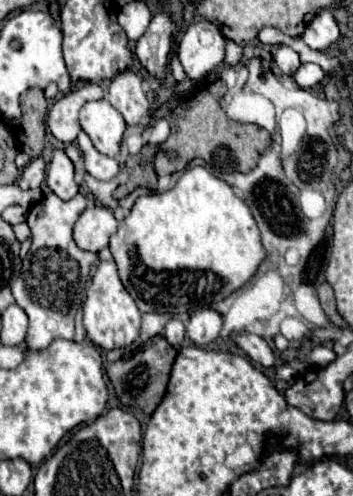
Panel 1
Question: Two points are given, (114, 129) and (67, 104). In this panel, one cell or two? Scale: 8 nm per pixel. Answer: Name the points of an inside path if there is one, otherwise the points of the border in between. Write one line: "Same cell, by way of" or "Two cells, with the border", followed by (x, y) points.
Two cells, with the border (81, 130), (81, 125), (79, 122), (80, 109), (86, 103), (88, 103), (88, 101), (100, 100), (106, 97)

